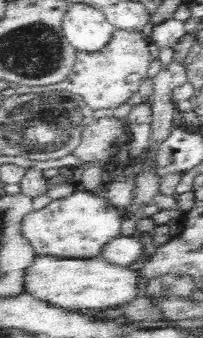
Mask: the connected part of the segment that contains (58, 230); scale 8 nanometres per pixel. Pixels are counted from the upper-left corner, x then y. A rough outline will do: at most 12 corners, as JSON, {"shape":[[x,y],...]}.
{"shape":[[86,190],[26,215],[36,256],[98,257],[122,211]]}

